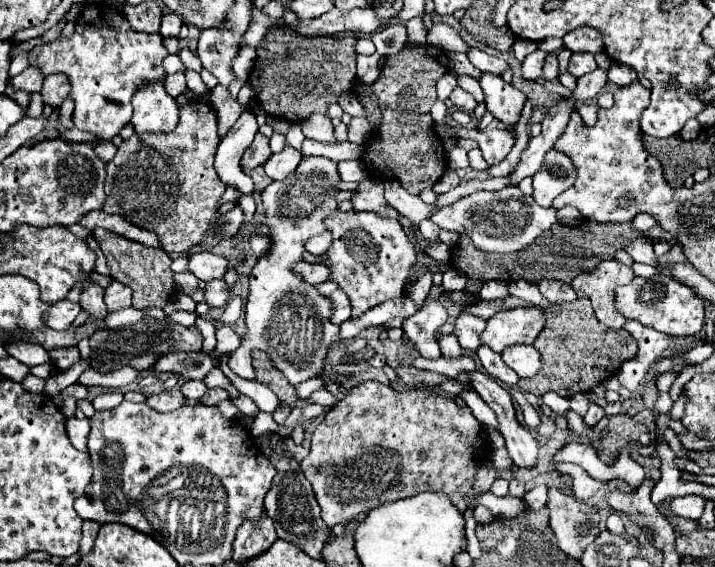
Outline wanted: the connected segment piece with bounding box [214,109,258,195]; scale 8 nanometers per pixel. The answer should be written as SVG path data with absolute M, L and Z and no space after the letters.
M246 109L246 111L242 111L240 119L232 125L232 129L226 133L226 137L222 139L218 153L216 153L214 167L218 171L220 181L228 187L236 187L240 191L240 195L254 193L254 183L242 171L240 159L242 159L244 151L250 147L256 133L258 133L256 117Z

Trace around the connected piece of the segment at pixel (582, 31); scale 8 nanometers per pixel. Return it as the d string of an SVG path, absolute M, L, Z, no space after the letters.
M580 27L564 35L564 45L572 53L598 53L604 49L602 37L592 27Z

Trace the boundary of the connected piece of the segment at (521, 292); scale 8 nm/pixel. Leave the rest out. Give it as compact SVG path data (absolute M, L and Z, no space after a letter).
M520 279L520 281L512 281L512 283L508 283L508 293L514 295L514 297L520 297L520 299L532 303L532 305L540 305L540 301L544 299L542 293L538 291L536 283L522 281L522 279Z

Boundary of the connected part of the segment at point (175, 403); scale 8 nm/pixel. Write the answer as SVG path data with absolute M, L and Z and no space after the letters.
M168 389L168 391L162 391L158 395L152 395L148 397L148 407L164 413L164 411L174 411L178 407L184 405L184 395L178 391L178 389Z

